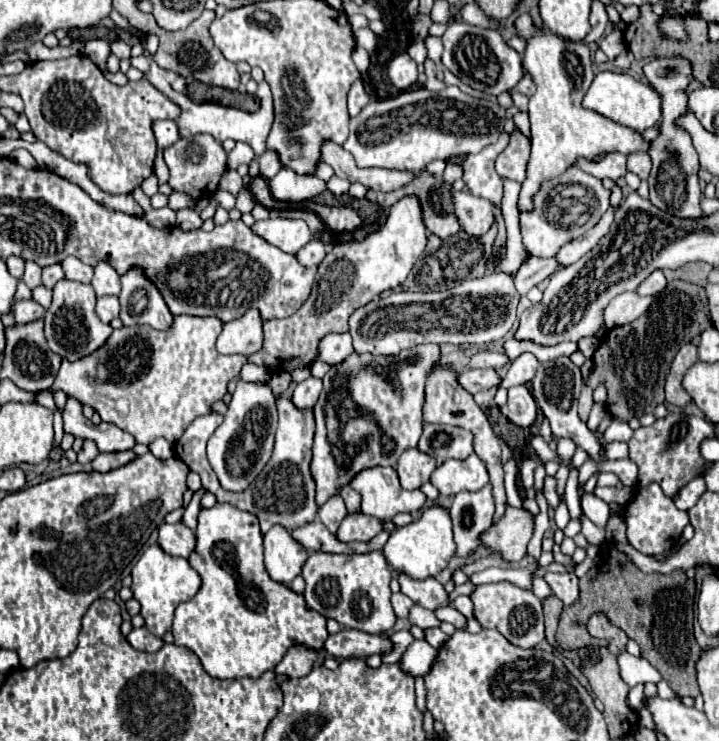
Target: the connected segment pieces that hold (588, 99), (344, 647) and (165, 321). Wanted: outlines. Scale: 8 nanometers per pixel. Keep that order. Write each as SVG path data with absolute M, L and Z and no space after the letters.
M598 72L592 80L590 90L586 92L582 106L588 110L594 110L606 118L610 118L616 124L622 124L626 128L634 128L638 132L652 128L660 120L660 96L654 88L648 84L642 84L640 80L628 76L628 74L616 74L616 72Z
M344 628L338 634L328 636L324 650L334 658L368 658L372 654L386 654L392 650L390 638L372 636L366 632Z
M132 268L122 276L122 292L118 298L122 306L120 320L124 326L146 324L150 328L166 330L174 320L162 294L148 278L144 278L140 268Z

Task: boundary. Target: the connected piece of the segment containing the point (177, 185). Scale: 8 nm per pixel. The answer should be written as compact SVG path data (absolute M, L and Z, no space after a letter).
M196 134L194 138L180 138L176 144L166 148L164 160L170 168L168 184L176 192L186 192L192 198L208 198L216 192L220 176L226 172L226 152L218 140L210 134Z

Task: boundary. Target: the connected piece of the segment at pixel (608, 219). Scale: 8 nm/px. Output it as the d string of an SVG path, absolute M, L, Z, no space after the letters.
M610 208L610 210L600 218L600 222L598 222L594 228L590 228L590 230L588 230L586 234L582 234L582 236L574 238L570 244L564 244L564 246L558 250L558 254L556 254L556 262L558 262L560 266L570 266L570 264L574 264L576 260L580 260L586 252L590 252L590 250L598 244L598 240L610 230L614 212L616 212L616 210Z

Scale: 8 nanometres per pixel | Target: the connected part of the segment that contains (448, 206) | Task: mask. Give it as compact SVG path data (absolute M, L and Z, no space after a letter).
M420 172L420 174L416 174L412 184L408 184L400 190L394 190L388 194L368 190L366 198L370 202L376 202L382 208L390 208L402 196L412 196L412 194L418 196L418 200L422 204L422 222L426 224L426 228L432 234L436 234L440 240L448 240L450 236L460 232L460 224L454 214L450 190L452 190L452 186L444 184L440 178L434 178L428 172Z

